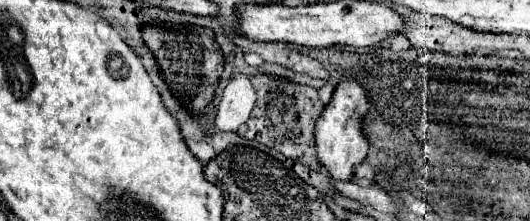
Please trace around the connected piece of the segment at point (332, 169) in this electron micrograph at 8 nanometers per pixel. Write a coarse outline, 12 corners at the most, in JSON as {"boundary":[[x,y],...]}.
{"boundary":[[342,79],[316,121],[320,163],[350,179],[364,161],[366,91]]}

